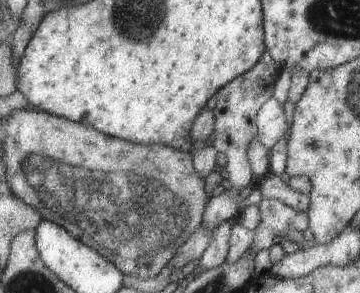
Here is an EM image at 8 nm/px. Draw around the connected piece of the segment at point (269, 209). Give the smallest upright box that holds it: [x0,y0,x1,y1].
[246,197,307,255]

